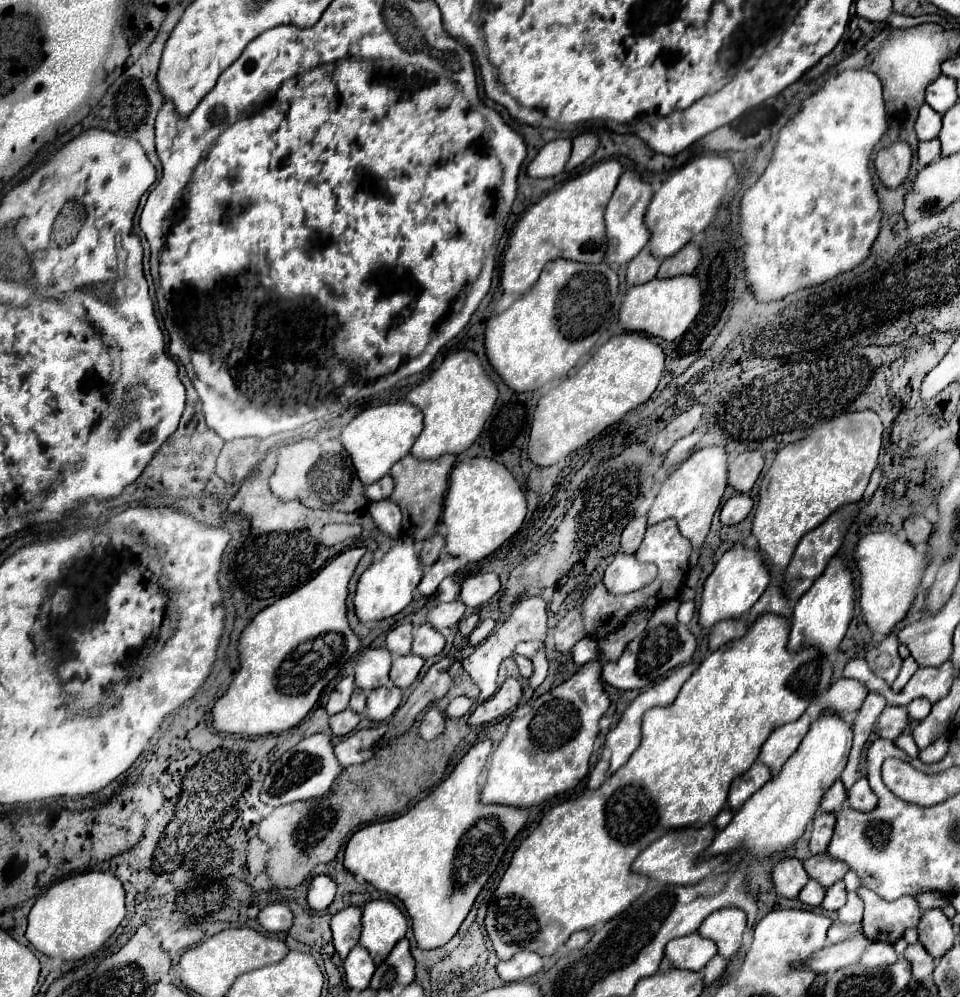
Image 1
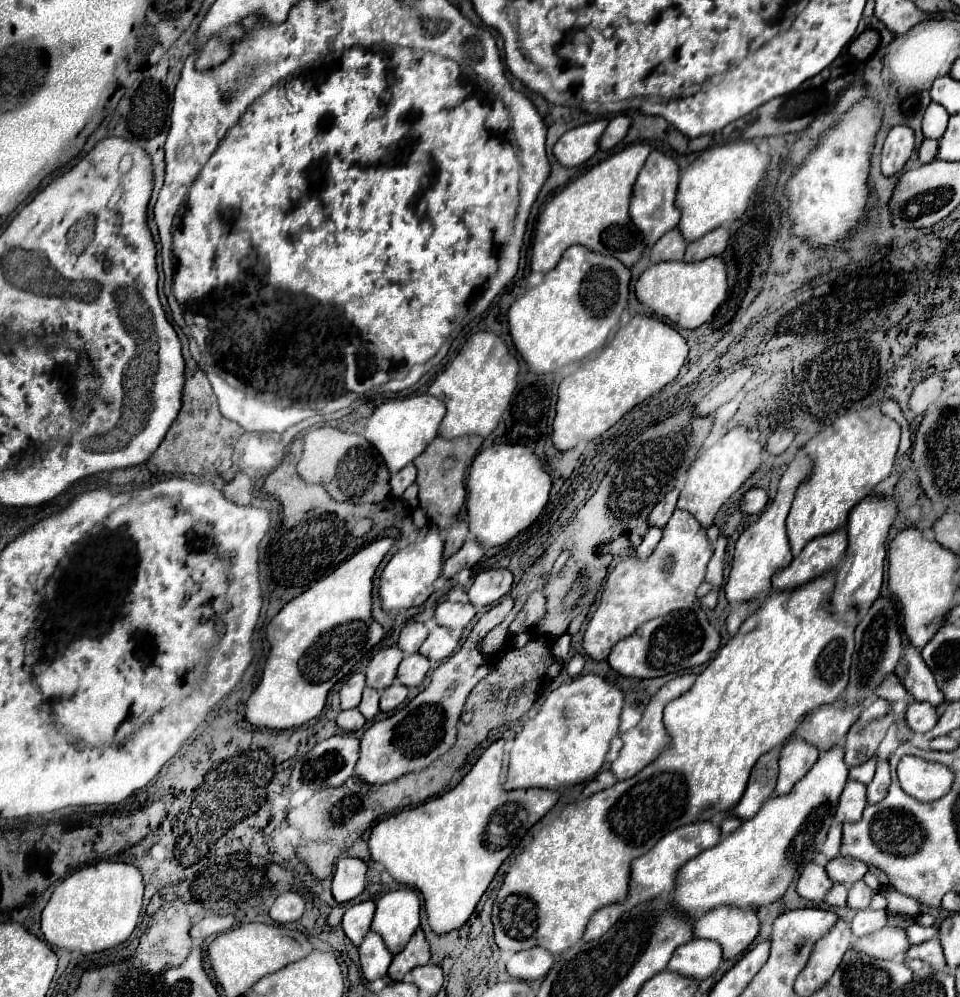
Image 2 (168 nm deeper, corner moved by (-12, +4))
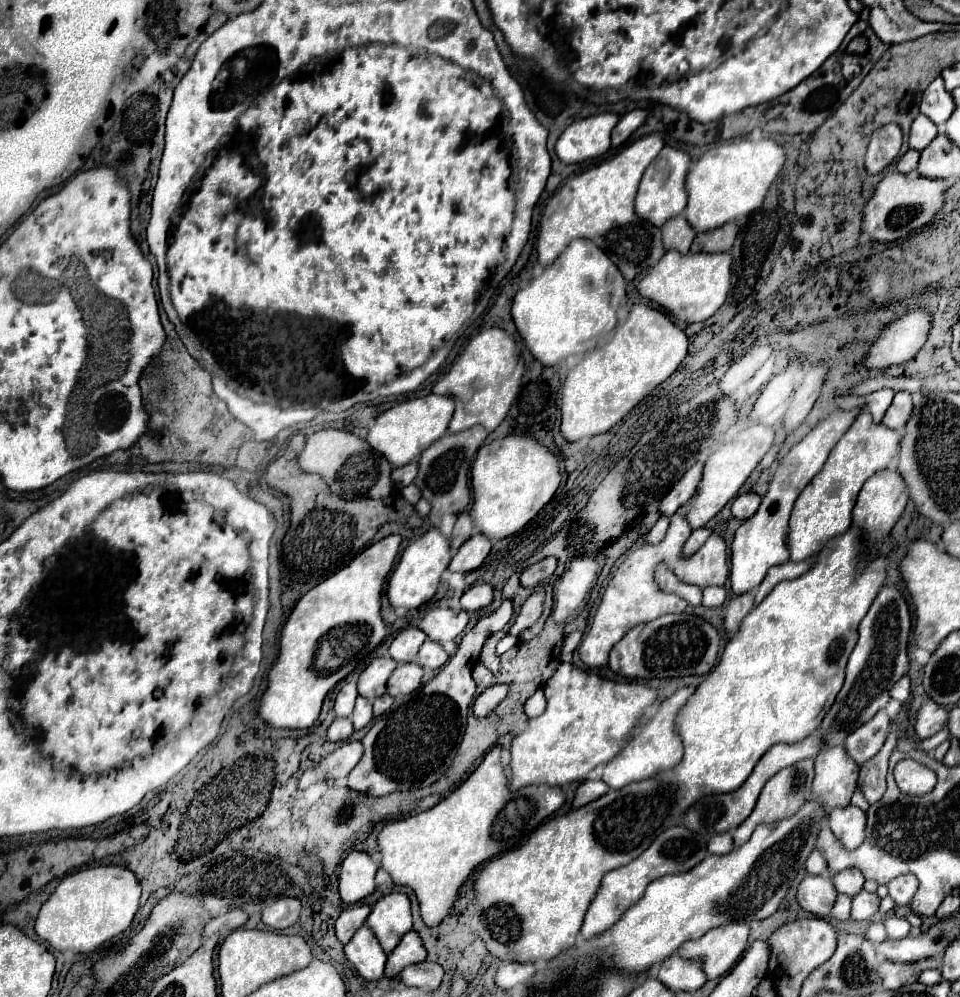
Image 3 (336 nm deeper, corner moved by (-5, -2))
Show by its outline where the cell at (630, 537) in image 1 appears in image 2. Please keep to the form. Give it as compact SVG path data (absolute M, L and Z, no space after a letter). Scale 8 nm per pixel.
M673 488L651 512L649 516L649 526L659 526L663 528L667 524L667 520L671 518L671 514L675 512L675 504L677 504L677 498L679 498L679 488Z

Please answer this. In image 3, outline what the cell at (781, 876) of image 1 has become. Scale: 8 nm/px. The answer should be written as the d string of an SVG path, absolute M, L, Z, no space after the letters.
M806 874L804 880L798 886L796 898L798 898L798 904L806 912L812 912L820 918L826 918L826 916L830 916L836 894L838 892L834 892L834 886L832 886L830 878Z

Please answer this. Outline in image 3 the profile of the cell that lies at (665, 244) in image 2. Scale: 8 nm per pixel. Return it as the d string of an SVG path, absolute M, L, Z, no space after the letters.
M674 216L670 222L662 226L662 242L664 250L678 250L680 254L688 254L688 248L694 240L696 232L690 228L684 216Z

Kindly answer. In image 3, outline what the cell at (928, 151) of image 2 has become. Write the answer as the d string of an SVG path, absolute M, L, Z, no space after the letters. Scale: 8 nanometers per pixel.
M908 150L896 164L898 172L906 174L906 172L914 172L916 166L918 166L918 160L920 160L920 152L918 150Z

